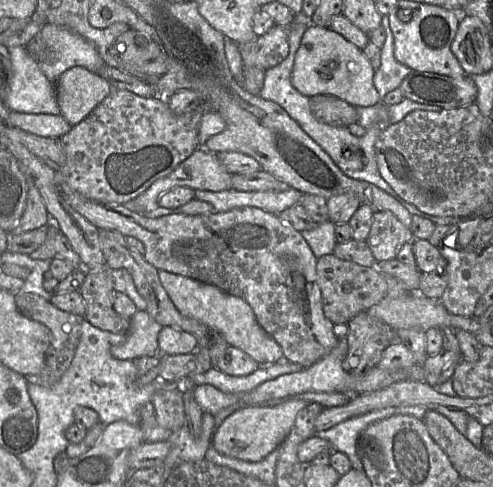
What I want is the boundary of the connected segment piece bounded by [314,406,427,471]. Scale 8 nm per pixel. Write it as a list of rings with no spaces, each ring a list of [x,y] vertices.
[[[423,406],[387,407],[349,418],[327,430],[316,431],[314,436],[327,440],[333,451],[344,453],[349,458],[352,469],[363,471],[357,454],[357,440],[369,425],[393,415],[411,415],[423,419],[426,412],[427,409]]]

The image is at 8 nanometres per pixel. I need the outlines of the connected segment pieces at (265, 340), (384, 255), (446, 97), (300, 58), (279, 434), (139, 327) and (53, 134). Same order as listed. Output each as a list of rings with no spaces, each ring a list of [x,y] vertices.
[[[164,270],[159,271],[159,279],[182,315],[215,329],[230,346],[243,350],[260,365],[279,363],[284,359],[281,346],[259,325],[253,309],[242,298],[228,294],[217,286]]]
[[[391,212],[373,213],[371,229],[366,240],[377,263],[396,259],[401,247],[413,243],[414,237],[409,228]]]
[[[411,71],[399,86],[404,98],[451,110],[475,103],[477,87],[469,75],[446,76]]]
[[[310,25],[296,52],[291,82],[301,94],[331,95],[354,107],[369,107],[381,101],[373,84],[375,70],[362,50],[331,30]]]
[[[290,400],[277,406],[243,406],[229,415],[212,435],[211,445],[222,455],[249,462],[263,460],[289,435],[297,413],[309,403]]]
[[[137,311],[131,318],[126,342],[112,346],[112,356],[119,360],[136,360],[158,354],[158,337],[162,328],[147,311]]]
[[[15,111],[9,112],[8,123],[40,137],[60,140],[72,127],[62,115],[25,114]]]

